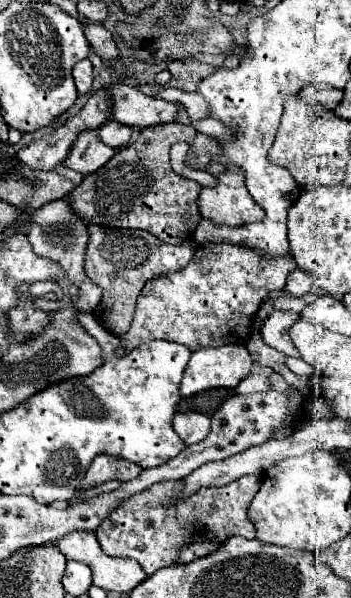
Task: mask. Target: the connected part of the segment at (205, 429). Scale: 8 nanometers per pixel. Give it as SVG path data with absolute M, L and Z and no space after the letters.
M187 411L187 413L175 413L173 417L173 429L187 445L203 441L209 433L209 427L211 427L211 421L203 413Z

